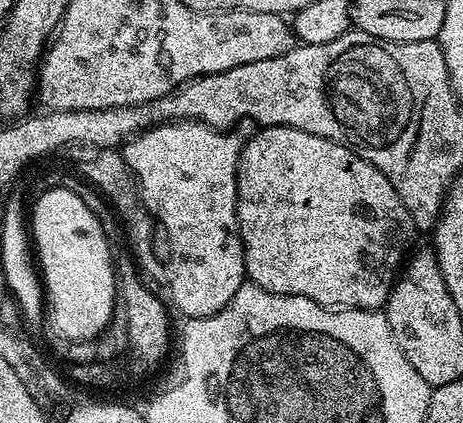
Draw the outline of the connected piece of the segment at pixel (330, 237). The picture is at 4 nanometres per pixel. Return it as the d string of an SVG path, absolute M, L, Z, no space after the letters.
M267 125L256 131L258 133L253 138L250 136L241 148L241 158L237 168L237 222L245 252L246 278L252 284L263 287L263 291L271 291L275 295L299 295L331 309L380 310L389 299L393 282L397 280L399 270L402 268L403 258L414 248L413 236L418 236L419 233L417 224L413 222L407 207L403 207L403 199L399 199L395 187L387 183L383 171L367 163L367 159L355 155L355 151L331 139L323 139L319 135L307 135L307 131L282 125Z

